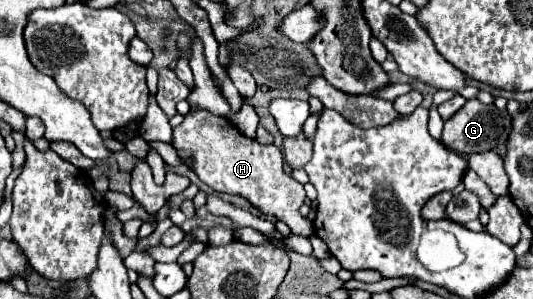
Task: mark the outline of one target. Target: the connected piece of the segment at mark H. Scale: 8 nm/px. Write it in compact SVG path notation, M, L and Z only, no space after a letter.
M191 108L185 120L173 128L173 146L183 164L193 162L193 172L209 188L247 198L263 216L285 222L293 234L313 234L313 222L299 214L299 208L305 202L303 184L285 174L283 154L277 146L261 146L257 140L251 140L233 128L227 118L201 108Z

